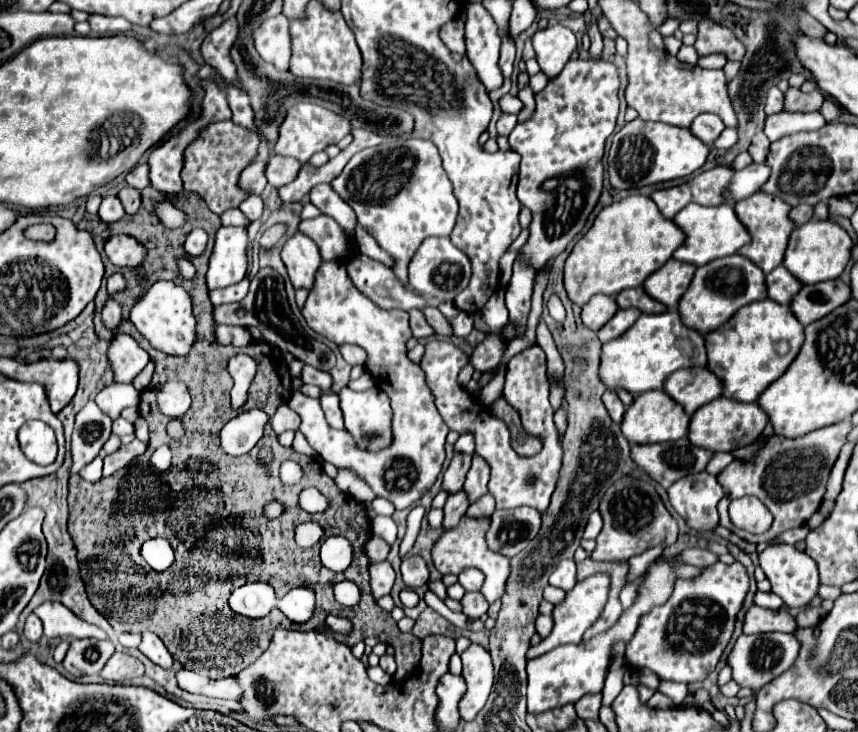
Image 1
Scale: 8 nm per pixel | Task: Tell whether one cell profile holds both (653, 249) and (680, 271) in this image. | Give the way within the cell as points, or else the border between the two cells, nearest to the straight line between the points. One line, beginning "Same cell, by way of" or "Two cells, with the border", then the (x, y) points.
Two cells, with the border (643, 287), (648, 276), (659, 270), (673, 257)

